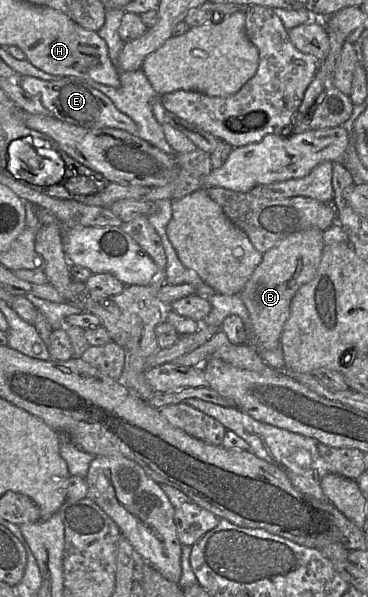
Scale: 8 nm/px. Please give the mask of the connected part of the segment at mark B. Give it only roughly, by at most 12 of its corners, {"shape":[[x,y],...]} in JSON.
{"shape":[[319,229],[263,254],[239,297],[259,354],[280,347],[291,301],[313,280]]}

